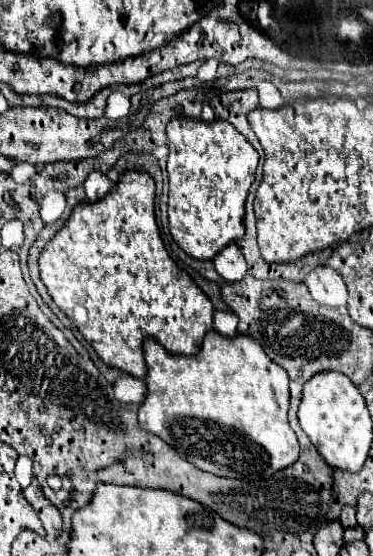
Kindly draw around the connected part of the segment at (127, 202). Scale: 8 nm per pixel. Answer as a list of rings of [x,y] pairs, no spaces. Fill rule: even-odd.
[[[125,171],[125,173],[119,177],[117,185],[115,185],[103,199],[93,201],[93,203],[89,203],[89,201],[79,203],[79,205],[73,209],[71,217],[65,221],[63,229],[57,231],[55,237],[43,247],[43,253],[41,253],[41,257],[39,257],[41,281],[45,283],[49,295],[51,295],[53,301],[55,301],[55,305],[57,305],[67,317],[73,315],[73,322],[79,333],[93,345],[93,349],[97,351],[97,355],[101,357],[101,361],[103,361],[105,365],[115,367],[115,369],[119,369],[119,371],[125,371],[125,373],[129,373],[129,375],[133,375],[133,377],[137,377],[137,379],[143,379],[145,373],[147,373],[145,359],[143,359],[143,349],[141,349],[141,343],[143,343],[145,337],[155,337],[169,353],[195,355],[195,353],[199,351],[199,347],[201,347],[201,341],[203,341],[205,333],[213,327],[213,305],[211,305],[211,301],[209,301],[207,295],[195,285],[195,281],[193,281],[185,271],[181,271],[181,269],[173,263],[173,259],[169,257],[169,253],[167,253],[167,249],[165,249],[165,245],[163,245],[163,241],[161,241],[161,237],[159,237],[159,227],[157,227],[157,223],[155,223],[155,205],[153,205],[153,199],[155,199],[155,181],[151,179],[151,175],[149,175],[147,171]]]

